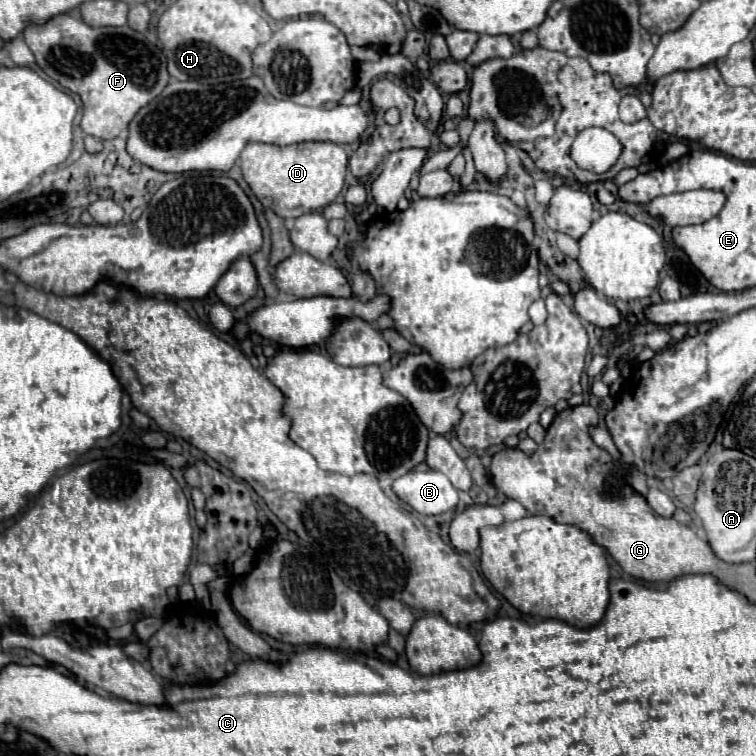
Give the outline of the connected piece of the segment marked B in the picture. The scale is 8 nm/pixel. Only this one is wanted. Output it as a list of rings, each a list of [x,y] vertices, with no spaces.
[[[411,470],[393,482],[393,490],[415,512],[425,516],[443,514],[457,506],[457,490],[441,472]]]

